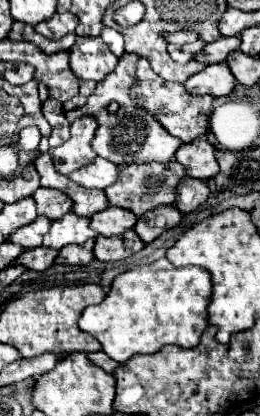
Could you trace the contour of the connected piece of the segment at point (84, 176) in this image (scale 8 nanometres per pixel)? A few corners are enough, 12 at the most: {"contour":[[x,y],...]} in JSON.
{"contour":[[97,156],[70,174],[82,188],[104,190],[118,180],[118,166]]}

